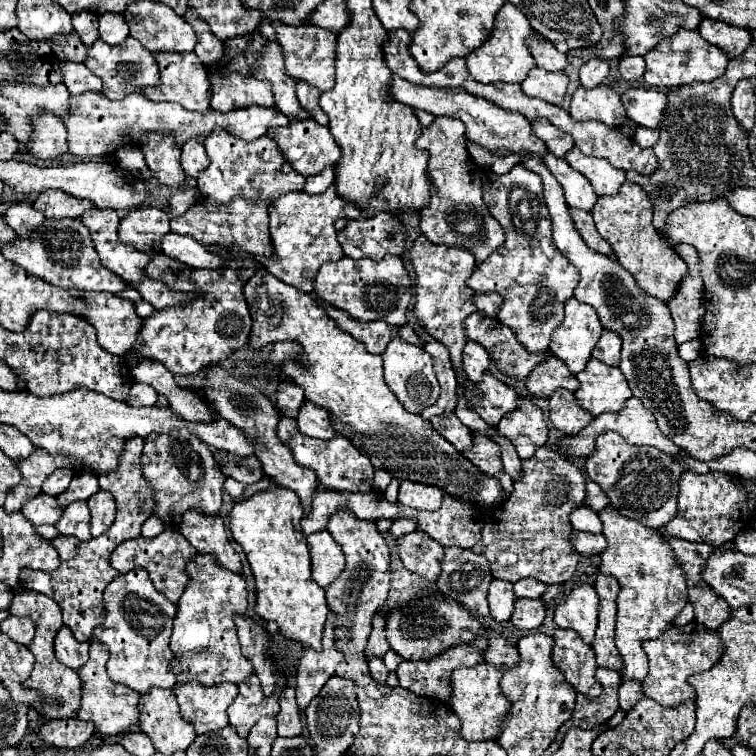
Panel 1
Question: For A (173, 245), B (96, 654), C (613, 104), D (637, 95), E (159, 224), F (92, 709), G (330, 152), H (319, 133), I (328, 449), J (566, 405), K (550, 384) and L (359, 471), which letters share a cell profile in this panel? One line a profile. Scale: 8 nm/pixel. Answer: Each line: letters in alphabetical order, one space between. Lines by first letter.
A
B F
C
D
E
G H
I L
J
K

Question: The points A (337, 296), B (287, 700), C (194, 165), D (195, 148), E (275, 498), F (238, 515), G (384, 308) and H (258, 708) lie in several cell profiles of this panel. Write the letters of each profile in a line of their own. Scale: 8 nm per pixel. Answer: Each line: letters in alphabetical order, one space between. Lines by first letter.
A G
B
C D
E F
H

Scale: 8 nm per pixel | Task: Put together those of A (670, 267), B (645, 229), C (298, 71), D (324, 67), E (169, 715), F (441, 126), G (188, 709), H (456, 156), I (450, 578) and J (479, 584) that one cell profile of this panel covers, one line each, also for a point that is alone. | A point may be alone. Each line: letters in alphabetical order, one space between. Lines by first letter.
A B
C D
E
F H
G
I J

